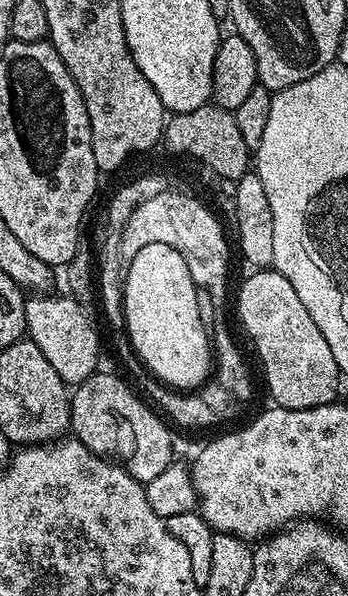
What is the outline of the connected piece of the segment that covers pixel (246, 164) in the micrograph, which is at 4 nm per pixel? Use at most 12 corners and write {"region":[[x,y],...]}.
{"region":[[212,102],[170,115],[163,140],[218,176],[250,171],[236,115]]}

